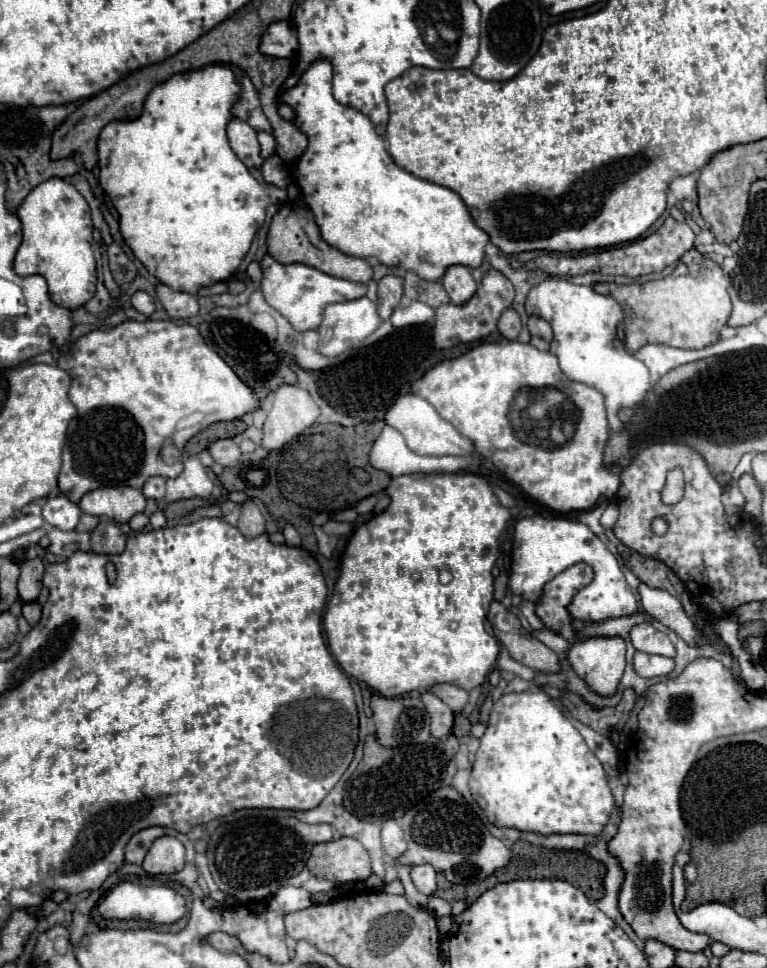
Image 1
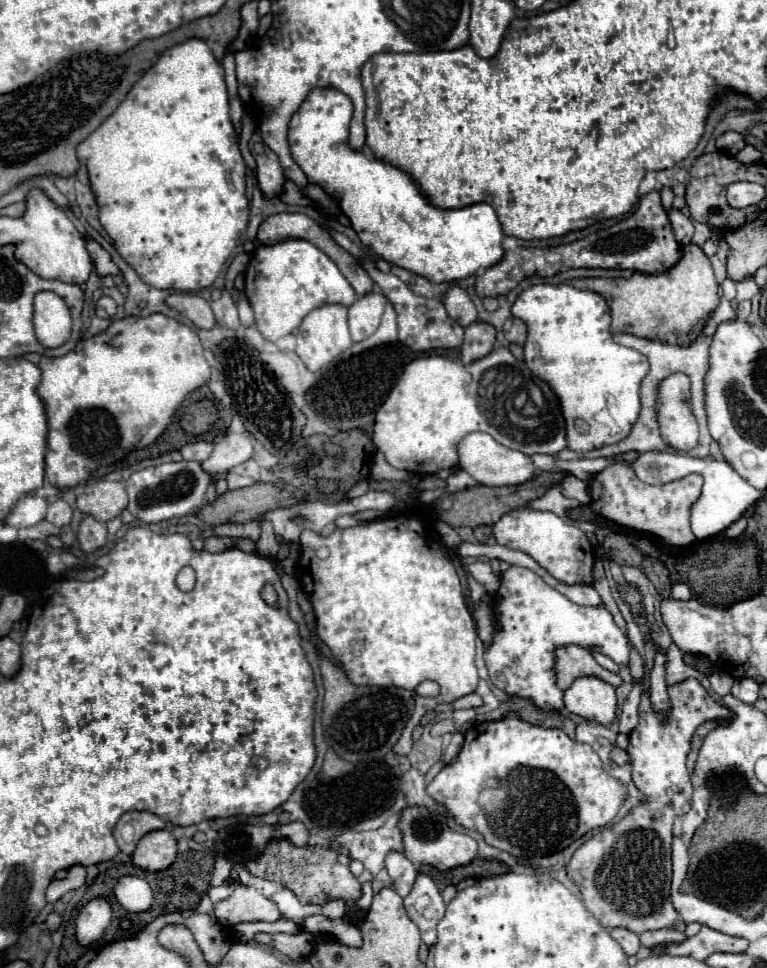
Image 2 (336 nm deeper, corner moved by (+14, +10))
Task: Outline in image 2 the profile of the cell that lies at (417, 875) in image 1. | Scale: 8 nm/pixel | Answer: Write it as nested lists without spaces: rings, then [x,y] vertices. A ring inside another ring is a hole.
[[[419,873],[413,891],[405,897],[405,909],[409,919],[421,929],[421,939],[427,945],[435,945],[435,927],[445,915],[445,901],[431,877]]]

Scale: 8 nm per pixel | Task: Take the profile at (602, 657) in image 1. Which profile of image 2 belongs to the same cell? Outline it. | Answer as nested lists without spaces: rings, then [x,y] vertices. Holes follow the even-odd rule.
[[[583,677],[565,691],[565,709],[599,725],[609,725],[617,717],[615,687],[597,679]]]

